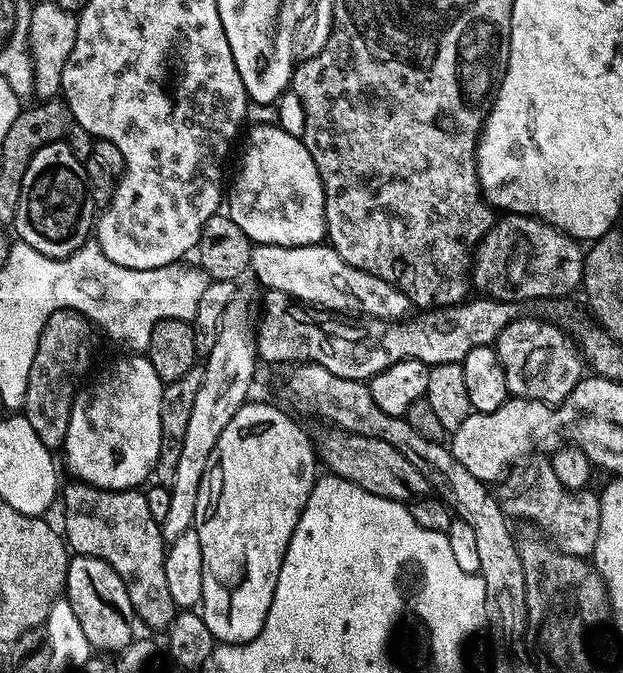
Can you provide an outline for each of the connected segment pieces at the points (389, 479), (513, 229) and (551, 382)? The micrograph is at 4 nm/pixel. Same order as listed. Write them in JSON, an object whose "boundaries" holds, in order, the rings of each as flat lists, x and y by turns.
{"boundaries":[[[332,426,329,432,320,436,320,441,315,441,314,447,321,465,324,464,329,473,334,476,341,476,358,486,362,490,370,490,370,494,378,494,382,498,399,500,401,502,411,501,413,498,420,498,429,491,430,485,390,442,382,442,374,438,366,438,362,434,348,432,344,428]],[[504,214,476,245,470,264,470,284,480,291,477,293,494,300,531,302,568,298,584,279,584,253,585,249,572,237,535,216]],[[521,318,510,322,494,347,506,374,509,393,521,400,542,400,555,406,567,398,582,379,582,357,575,340,543,318]]]}

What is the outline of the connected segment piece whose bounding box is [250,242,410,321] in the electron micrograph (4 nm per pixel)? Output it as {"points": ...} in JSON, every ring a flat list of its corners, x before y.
{"points":[[327,243,310,246,274,246,258,244,252,250,251,275,256,275,265,289,293,296,309,306,327,310,333,314,361,312,364,318,378,320,403,320,409,315,408,296,390,282,350,266]]}

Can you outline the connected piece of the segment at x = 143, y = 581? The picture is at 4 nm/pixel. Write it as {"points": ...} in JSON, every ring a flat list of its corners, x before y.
{"points":[[71,482,72,484,63,485,62,500,64,496,64,528,62,527,62,535,71,551,78,556,93,556,94,558,102,558,110,567,118,574,118,578,122,578,122,582,126,586,126,594,130,594,130,606,134,613,135,619,140,620,148,628,161,628,167,630,172,625,178,613,174,598,170,598,170,585,166,582,166,566,164,565,164,553,166,551,166,541,161,532,161,521,154,518,154,514,150,514,150,506,146,506,146,498,144,492,140,490,125,490,123,492,114,492,110,488,93,488,91,484,83,482]]}

